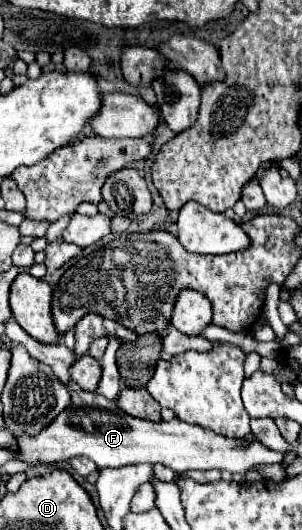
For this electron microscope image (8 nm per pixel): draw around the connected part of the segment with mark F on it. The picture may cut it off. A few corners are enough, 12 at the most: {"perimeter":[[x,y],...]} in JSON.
{"perimeter":[[72,387],[26,463],[162,463],[244,475],[282,462],[260,441],[148,421]]}

